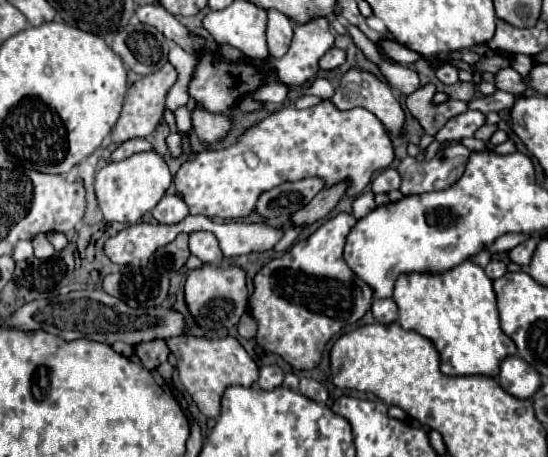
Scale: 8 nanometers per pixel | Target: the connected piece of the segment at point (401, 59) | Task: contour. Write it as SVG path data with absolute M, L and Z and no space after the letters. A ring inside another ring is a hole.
M382 39L382 41L378 41L378 47L380 47L380 51L382 51L386 57L390 57L392 61L396 61L396 63L400 63L400 65L410 65L410 63L414 63L416 59L420 59L420 55L418 55L416 51L404 47L404 45L400 45L400 43L392 41L392 39Z

